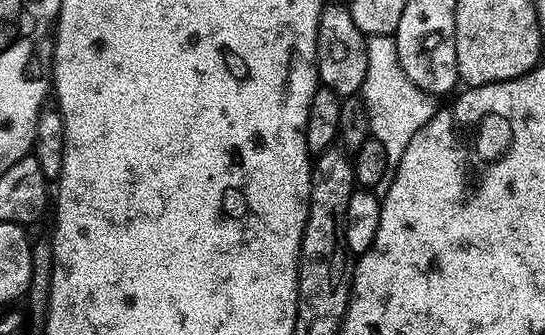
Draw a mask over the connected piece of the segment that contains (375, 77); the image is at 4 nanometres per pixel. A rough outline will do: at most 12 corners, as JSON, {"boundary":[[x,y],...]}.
{"boundary":[[393,36],[368,37],[365,99],[390,165],[433,117]]}

